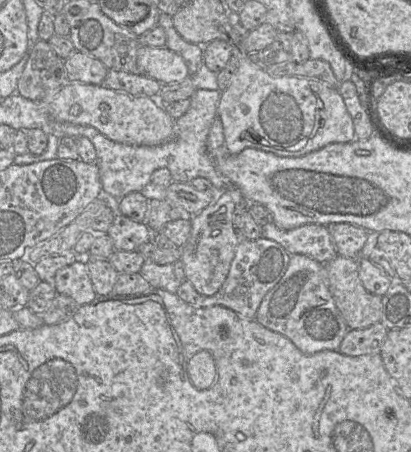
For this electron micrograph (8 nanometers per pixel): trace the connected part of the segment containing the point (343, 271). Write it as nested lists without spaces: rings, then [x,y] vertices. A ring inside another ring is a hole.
[[[336,255],[325,263],[335,305],[349,329],[362,329],[381,321],[382,296],[367,291],[358,275],[358,259]]]

